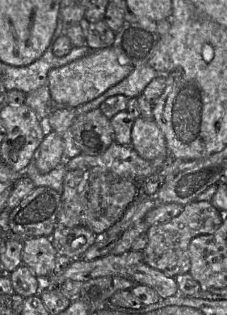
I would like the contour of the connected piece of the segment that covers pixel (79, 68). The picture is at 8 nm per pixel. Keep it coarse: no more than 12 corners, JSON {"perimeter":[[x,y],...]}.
{"perimeter":[[113,46],[50,70],[53,104],[77,107],[133,69]]}

